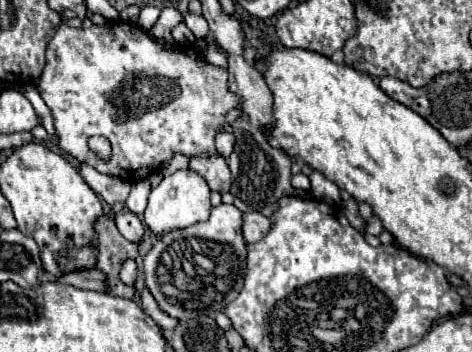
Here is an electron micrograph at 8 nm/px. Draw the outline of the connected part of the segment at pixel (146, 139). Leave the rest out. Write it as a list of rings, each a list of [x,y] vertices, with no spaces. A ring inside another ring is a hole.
[[[108,22],[104,26],[90,28],[70,28],[60,24],[46,48],[46,66],[38,80],[38,92],[52,112],[54,138],[66,154],[72,154],[78,162],[96,168],[100,174],[130,180],[132,172],[132,182],[136,182],[156,172],[174,152],[182,152],[192,158],[200,156],[200,152],[216,150],[214,136],[222,130],[224,116],[238,106],[236,96],[228,92],[226,80],[228,72],[208,64],[196,48],[188,48],[184,52],[164,50],[144,30],[132,24]],[[96,134],[106,136],[112,144],[112,158],[108,162],[102,162],[88,150],[86,140]]]

